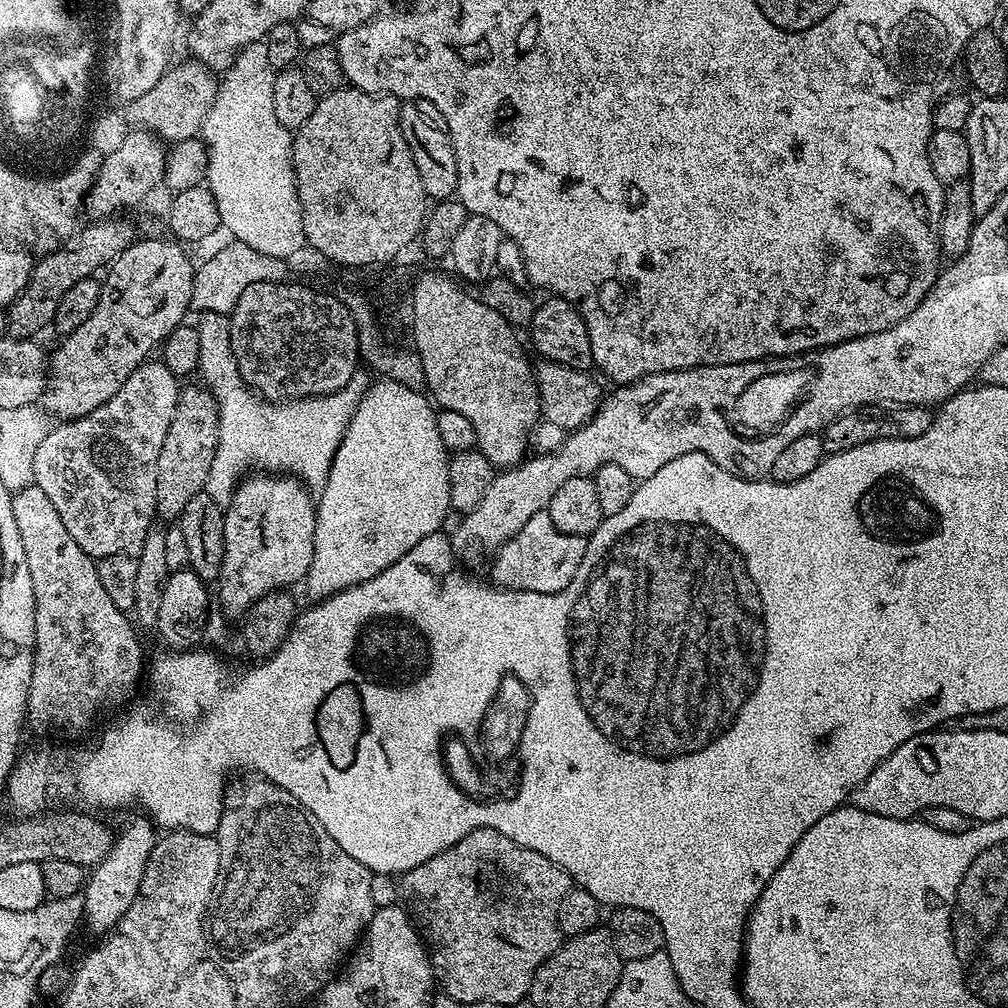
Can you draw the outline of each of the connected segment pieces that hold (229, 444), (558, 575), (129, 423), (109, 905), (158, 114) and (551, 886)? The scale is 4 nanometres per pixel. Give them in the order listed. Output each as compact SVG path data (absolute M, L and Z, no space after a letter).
M201 312L194 326L198 330L198 354L200 355L200 367L198 369L198 376L201 376L203 387L211 392L213 398L216 400L216 409L218 410L218 444L214 450L214 462L210 462L210 478L206 478L206 486L204 491L210 494L210 498L214 498L214 502L218 502L221 506L226 506L232 501L232 496L236 492L236 486L240 483L242 477L249 471L248 464L253 464L253 469L263 470L268 474L287 474L295 476L297 480L303 480L309 489L319 490L326 486L326 478L330 474L330 466L334 462L334 454L338 450L338 446L342 442L342 438L346 434L346 426L352 420L354 410L358 406L358 402L364 397L366 391L366 383L362 378L363 375L357 374L352 377L348 385L342 390L331 392L325 396L304 396L300 400L289 400L287 402L273 402L264 399L263 396L252 391L248 387L248 383L242 378L242 374L238 370L238 362L234 358L234 350L230 346L230 322L228 316L222 313Z
M547 510L534 514L514 538L507 540L496 555L491 557L493 585L509 588L515 592L533 592L534 594L554 594L561 592L578 574L582 558L586 554L587 539L574 534L566 534L554 526Z
M149 358L122 382L122 390L118 390L110 402L77 420L57 423L57 428L56 425L49 427L46 438L42 438L34 453L33 481L42 494L54 502L62 526L70 530L70 538L74 538L88 556L126 554L135 557L142 550L142 542L146 542L146 534L154 527L156 516L158 450L162 450L166 430L170 430L170 418L174 418L181 387L181 381L164 365L163 359Z
M141 818L132 820L113 839L110 854L102 858L102 862L91 869L82 889L84 897L83 923L88 924L92 932L107 934L120 921L122 914L130 910L130 902L138 894L138 886L142 882L142 874L146 870L146 862L154 850L158 839L157 829L151 820Z
M188 58L185 64L173 63L154 82L142 98L127 101L129 125L140 130L156 133L165 142L193 139L201 131L206 114L216 97L217 77L212 69L195 58Z
M473 828L470 834L466 834L466 838L454 842L454 846L434 854L434 858L422 862L422 866L407 869L399 877L398 883L403 907L408 916L411 917L411 921L423 940L424 947L432 961L432 972L439 991L443 995L462 1002L465 1006L472 1006L472 1004L516 1004L520 999L523 1001L527 997L538 966L542 966L542 962L549 960L560 948L562 933L558 926L558 906L562 906L562 898L566 898L566 894L574 886L566 874L566 870L562 870L557 864L550 862L550 858L538 854L538 850L518 846L518 842L506 838L506 834L498 834L498 830L490 830L489 828Z

